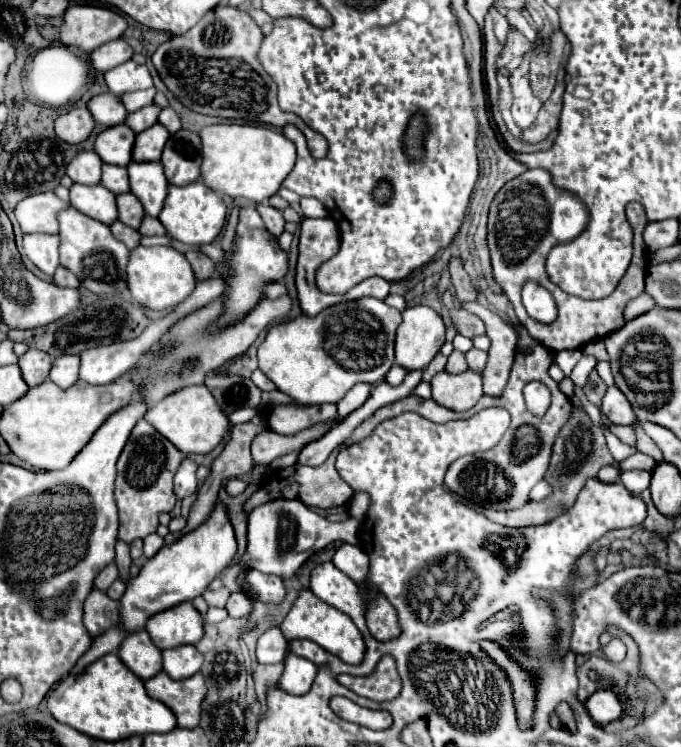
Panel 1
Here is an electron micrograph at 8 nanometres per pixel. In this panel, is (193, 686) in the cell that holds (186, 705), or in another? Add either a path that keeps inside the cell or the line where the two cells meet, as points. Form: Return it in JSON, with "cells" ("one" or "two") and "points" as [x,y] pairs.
{"cells":"one","points":[[196,695]]}

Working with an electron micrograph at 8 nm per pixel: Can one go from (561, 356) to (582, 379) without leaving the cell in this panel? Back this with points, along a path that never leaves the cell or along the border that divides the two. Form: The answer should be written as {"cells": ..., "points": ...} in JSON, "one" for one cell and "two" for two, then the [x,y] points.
{"cells":"two","points":[[570,376],[571,372],[574,370],[574,367],[576,366],[576,363],[578,363],[578,361],[580,360],[582,350]]}

